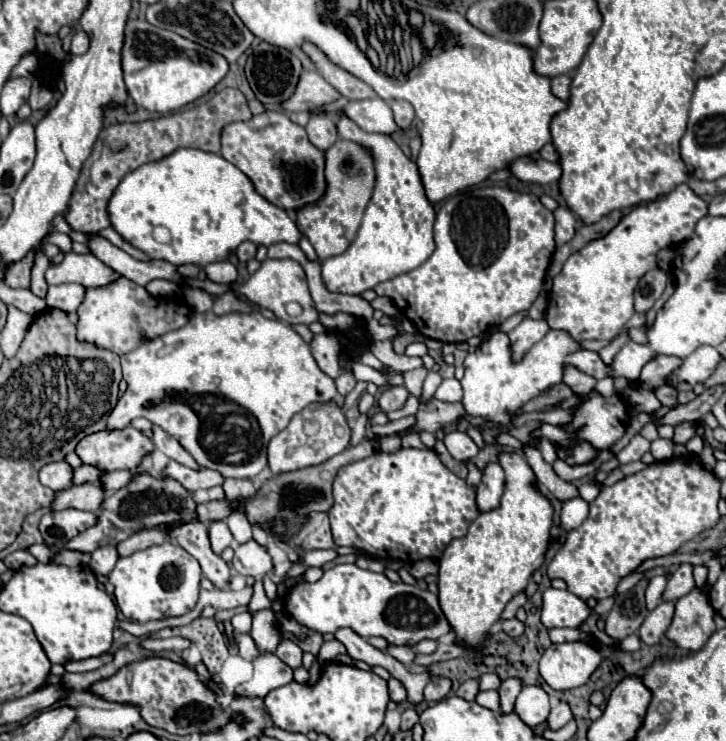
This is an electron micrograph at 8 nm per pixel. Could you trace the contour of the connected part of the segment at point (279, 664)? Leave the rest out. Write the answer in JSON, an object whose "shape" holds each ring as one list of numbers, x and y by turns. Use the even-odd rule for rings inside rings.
{"shape":[[260,654,252,658,254,676,250,682,244,682,236,688,238,696,248,698,264,698,270,690,280,688,294,680,294,670,284,664,276,654]]}

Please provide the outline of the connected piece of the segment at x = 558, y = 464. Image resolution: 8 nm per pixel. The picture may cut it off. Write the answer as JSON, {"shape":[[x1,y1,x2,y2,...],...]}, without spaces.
{"shape":[[600,450,598,456,596,456,590,464,584,464,584,466,568,466,564,460,556,460,556,462,554,462,554,472,556,472,562,480,566,480,566,482,574,482,574,480,584,478,584,476,588,476,588,474,594,474,596,468,598,468,602,462,610,460,610,458,612,458,612,454,610,454,608,450]]}

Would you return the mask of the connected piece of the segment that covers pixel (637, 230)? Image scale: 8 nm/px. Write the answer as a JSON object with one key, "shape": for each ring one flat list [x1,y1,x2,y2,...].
{"shape":[[680,184,670,194,632,208,620,224,604,238,574,252,562,272,554,278,546,320,554,330,566,330,576,340,612,340,634,314,632,292,638,280,656,266,656,254,688,238,700,218,708,214,708,204,696,196,688,184]]}

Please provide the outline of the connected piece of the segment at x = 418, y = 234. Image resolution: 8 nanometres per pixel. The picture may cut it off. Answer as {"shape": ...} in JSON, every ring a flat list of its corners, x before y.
{"shape":[[338,114,338,136,354,140,372,150,376,162,376,190,364,212,360,230,346,252,322,262,322,282,330,292,358,296,376,284,396,278,424,264,434,252,432,226,436,212,424,194,424,186,416,164,404,156,398,144,386,134,370,134,360,130,346,114]]}

